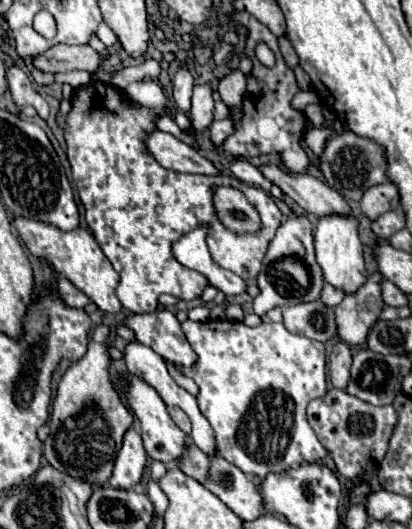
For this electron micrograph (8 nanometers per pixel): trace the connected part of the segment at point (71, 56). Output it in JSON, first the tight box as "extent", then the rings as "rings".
{"extent":[32,44,100,74],"rings":[[[56,44],[54,48],[48,48],[44,54],[34,56],[32,62],[40,72],[46,74],[60,74],[72,70],[86,70],[92,74],[98,68],[100,58],[88,44],[84,46]]]}

